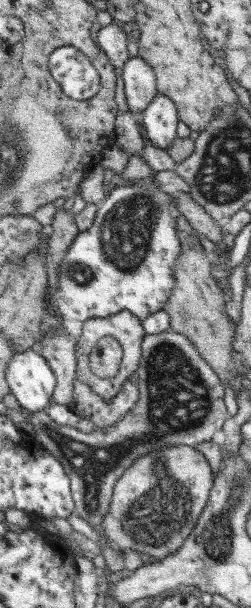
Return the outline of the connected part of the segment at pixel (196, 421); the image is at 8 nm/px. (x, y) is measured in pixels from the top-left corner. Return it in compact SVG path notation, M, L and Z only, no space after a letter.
M173 329L160 334L147 334L142 343L142 354L141 365L135 373L138 376L140 400L129 414L122 417L119 424L107 426L105 429L98 428L90 433L82 433L74 426L58 424L49 415L48 410L28 411L28 422L32 425L36 442L44 446L45 450L49 450L54 457L57 457L66 467L66 473L70 475L76 505L75 512L79 517L86 520L89 526L103 534L104 538L100 547L101 553L106 558L108 570L111 572L121 571L124 574L127 574L125 557L118 550L119 547L116 548L117 545L114 541L107 536L103 527L105 517L111 508L115 485L118 484L119 478L125 475L131 465L152 452L158 453L159 450L169 446L195 447L200 443L211 442L215 433L219 429L223 429L225 422L231 418L229 411L227 411L227 405L225 405L225 387L222 379L215 370L211 369L207 360L189 337Z

